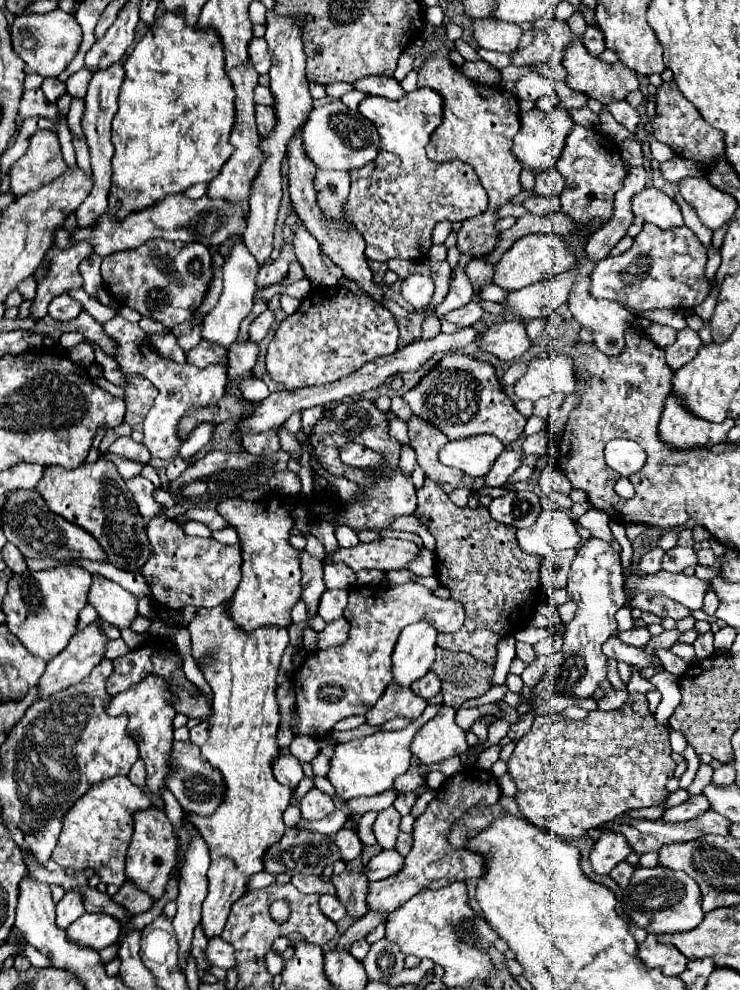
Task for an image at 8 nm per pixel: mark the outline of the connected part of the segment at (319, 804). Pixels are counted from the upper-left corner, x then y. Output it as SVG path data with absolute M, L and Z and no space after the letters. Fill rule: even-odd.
M311 789L303 801L301 801L301 817L303 819L309 819L309 821L315 821L315 819L323 819L327 817L329 813L335 811L335 801L331 795L323 793L321 789Z

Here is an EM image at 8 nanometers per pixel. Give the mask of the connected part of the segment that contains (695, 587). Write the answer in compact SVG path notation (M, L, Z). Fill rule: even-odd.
M611 519L611 523L609 524L611 527L611 531L613 531L613 535L615 540L621 546L621 563L623 563L623 581L625 581L625 589L629 591L629 593L633 593L633 595L637 595L637 593L651 593L651 595L665 595L665 597L669 597L669 599L673 599L673 601L677 601L677 603L683 603L685 607L689 607L689 609L703 609L703 595L705 595L705 589L707 589L707 583L709 581L701 581L701 579L697 579L695 575L691 575L691 577L687 577L687 575L683 575L683 573L667 573L667 571L657 571L657 573L653 573L653 575L639 575L639 573L635 573L633 571L633 548L632 544L626 536L625 526L623 523L619 523L619 521L615 521Z

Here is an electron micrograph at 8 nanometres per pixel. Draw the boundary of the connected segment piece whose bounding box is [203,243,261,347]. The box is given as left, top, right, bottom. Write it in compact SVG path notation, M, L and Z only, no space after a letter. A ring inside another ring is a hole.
M237 243L237 247L231 251L231 255L223 263L223 291L219 303L207 313L203 321L203 339L211 343L219 343L223 347L229 347L229 343L237 337L239 333L239 323L243 321L245 315L249 315L253 307L253 297L257 291L257 273L259 273L259 263L257 259L247 251L243 243Z

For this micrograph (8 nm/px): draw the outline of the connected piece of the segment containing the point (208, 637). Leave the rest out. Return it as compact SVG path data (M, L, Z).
M231 601L213 609L199 607L189 623L193 655L213 645L217 649L215 659L219 657L215 671L203 671L213 689L213 713L207 721L191 729L191 743L199 745L201 755L223 773L227 783L227 799L219 805L215 815L199 817L185 813L185 817L199 827L211 849L211 867L207 873L209 895L203 903L201 919L207 937L215 937L223 931L231 905L247 891L249 877L263 871L263 851L283 837L287 827L281 815L293 795L293 791L281 785L271 773L271 759L279 753L275 733L281 721L275 699L275 677L289 643L289 633L285 627L243 631L233 621L229 607Z

